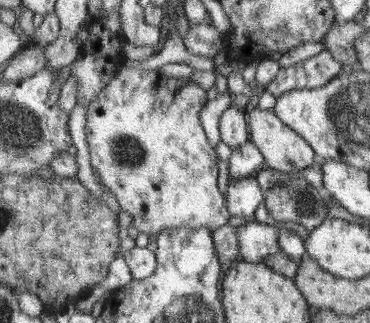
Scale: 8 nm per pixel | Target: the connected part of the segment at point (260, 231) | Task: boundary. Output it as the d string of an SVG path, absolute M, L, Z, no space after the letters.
M256 220L238 227L239 251L243 259L249 263L261 263L267 256L281 252L276 229Z

